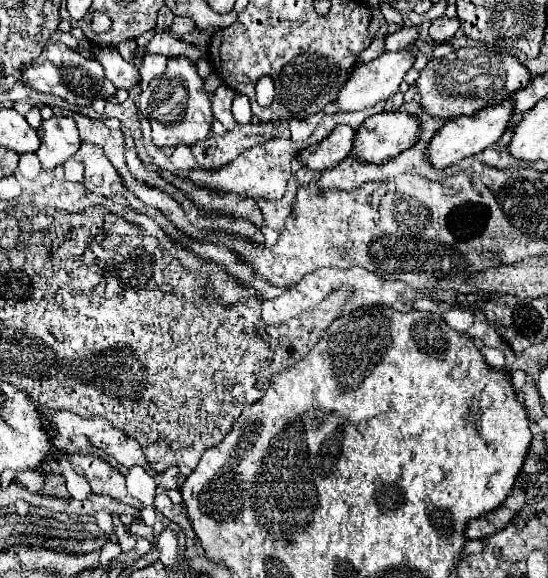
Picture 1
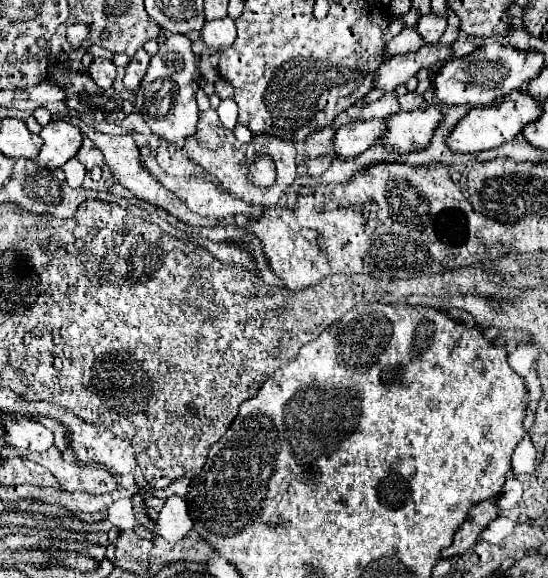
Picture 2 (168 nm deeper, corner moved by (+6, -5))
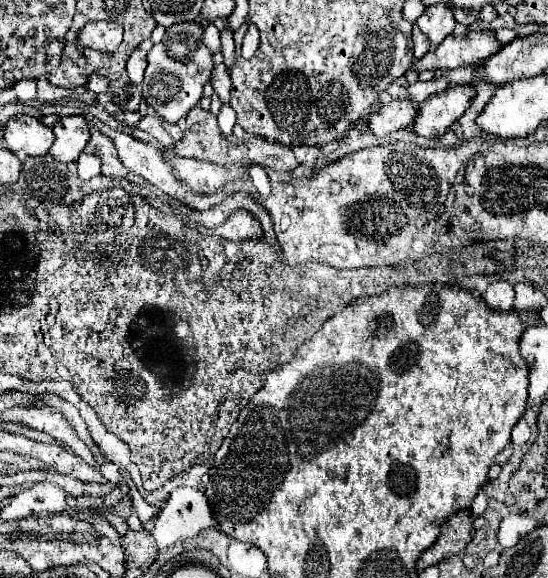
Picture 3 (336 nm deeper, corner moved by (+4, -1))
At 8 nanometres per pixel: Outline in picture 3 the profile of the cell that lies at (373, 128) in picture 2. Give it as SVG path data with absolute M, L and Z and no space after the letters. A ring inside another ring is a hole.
M405 98L405 100L393 100L385 106L381 106L377 112L371 114L369 118L369 132L383 138L389 136L391 132L407 128L419 112L419 104Z

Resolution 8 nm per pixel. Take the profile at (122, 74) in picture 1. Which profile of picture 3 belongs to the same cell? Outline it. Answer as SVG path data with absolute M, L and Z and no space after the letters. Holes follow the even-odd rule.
M91 74L89 84L87 84L87 88L89 88L91 92L95 92L95 94L105 92L105 90L107 90L107 86L109 86L109 80L107 80L105 76L101 76L101 74Z

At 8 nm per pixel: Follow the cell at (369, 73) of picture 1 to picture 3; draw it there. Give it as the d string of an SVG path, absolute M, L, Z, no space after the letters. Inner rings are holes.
M477 30L461 36L447 36L437 50L427 52L421 60L413 64L415 70L453 70L471 64L485 62L497 54L501 42L495 38L493 30Z

